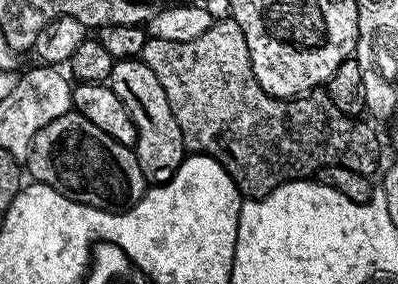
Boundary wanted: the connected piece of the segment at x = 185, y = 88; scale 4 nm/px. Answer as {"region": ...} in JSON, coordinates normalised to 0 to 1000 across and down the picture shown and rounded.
{"region":[[[583,60],[548,63],[510,130],[490,130],[485,144],[367,134],[349,201],[374,232],[379,257],[399,271],[420,356],[430,356],[430,398],[440,398],[440,426],[450,426],[450,454],[460,454],[467,535],[528,546],[550,567],[616,701],[663,701],[701,651],[734,630],[776,630],[814,588],[892,595],[905,616],[945,620],[947,570],[957,560],[957,504],[945,468],[907,433],[917,426],[905,415],[842,384],[824,331],[784,338],[786,391],[744,391],[719,352],[673,335],[636,254],[611,102],[601,102]]]}

